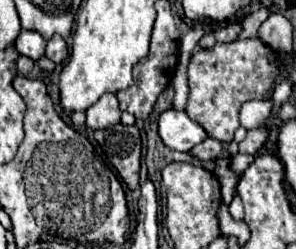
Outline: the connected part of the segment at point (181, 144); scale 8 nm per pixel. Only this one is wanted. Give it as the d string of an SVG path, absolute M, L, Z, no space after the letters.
M166 109L160 113L158 135L162 143L174 151L190 151L208 137L198 123L194 123L184 111L176 109Z

